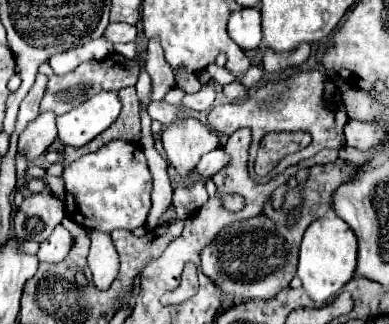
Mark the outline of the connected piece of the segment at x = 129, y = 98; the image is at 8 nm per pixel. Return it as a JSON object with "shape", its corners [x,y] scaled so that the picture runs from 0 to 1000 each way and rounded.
{"shape":[[[324,269],[303,281],[303,306],[314,318],[314,349],[308,361],[288,380],[288,392],[278,392],[278,404],[257,410],[242,435],[231,435],[226,448],[195,460],[195,454],[165,454],[159,485],[165,485],[165,509],[206,491],[221,472],[242,472],[257,454],[267,454],[272,441],[293,435],[293,429],[319,429],[319,435],[360,435],[360,367],[355,367],[355,299],[350,299],[350,275],[344,269]]]}

